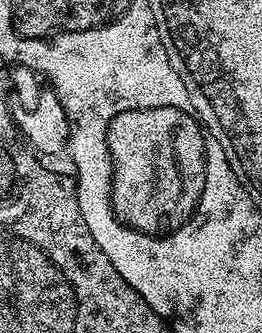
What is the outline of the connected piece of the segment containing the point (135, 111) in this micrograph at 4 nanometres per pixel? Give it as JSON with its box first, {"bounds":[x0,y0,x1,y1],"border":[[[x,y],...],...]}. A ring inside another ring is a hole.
{"bounds":[105,104,213,240],"border":[[[129,104],[129,108],[117,108],[117,112],[109,116],[109,124],[105,124],[105,156],[109,156],[109,216],[113,216],[113,224],[125,228],[125,232],[145,236],[145,240],[173,240],[177,232],[185,232],[185,228],[201,216],[201,204],[205,204],[205,188],[209,188],[209,144],[213,144],[213,132],[209,132],[205,116],[201,116],[201,112],[189,112],[189,108],[181,108],[181,104]]]}

